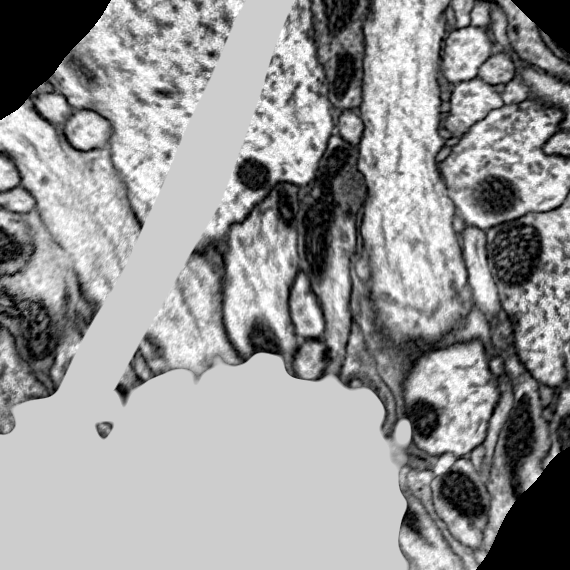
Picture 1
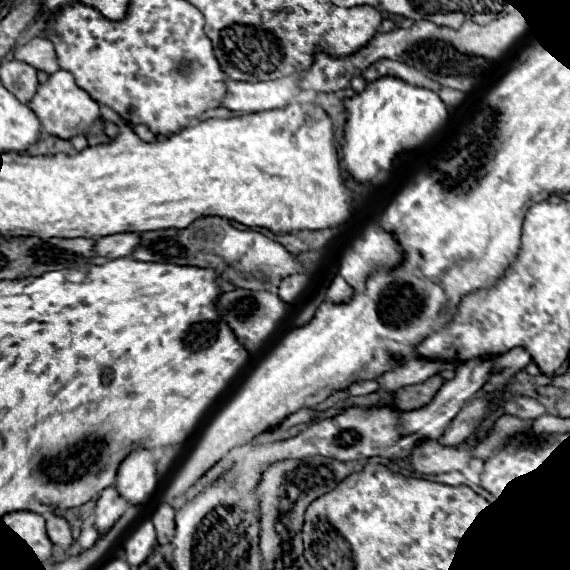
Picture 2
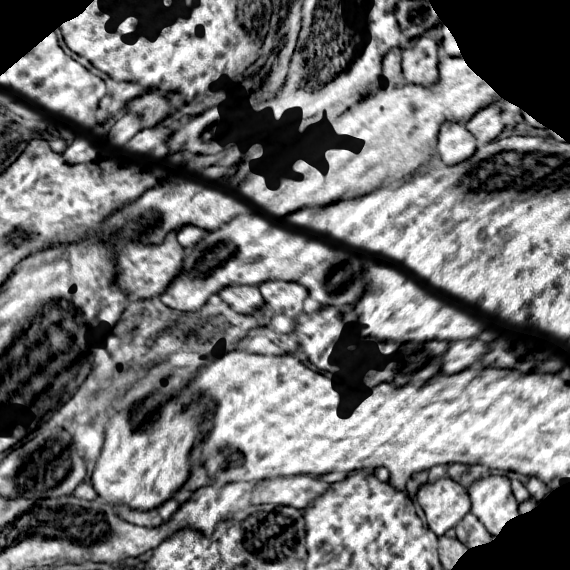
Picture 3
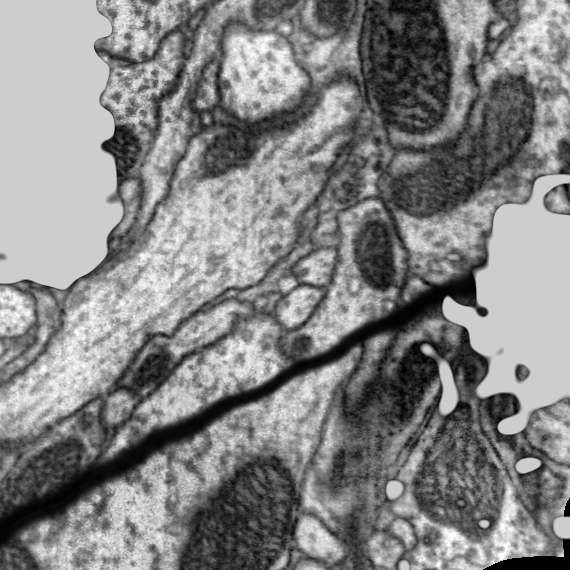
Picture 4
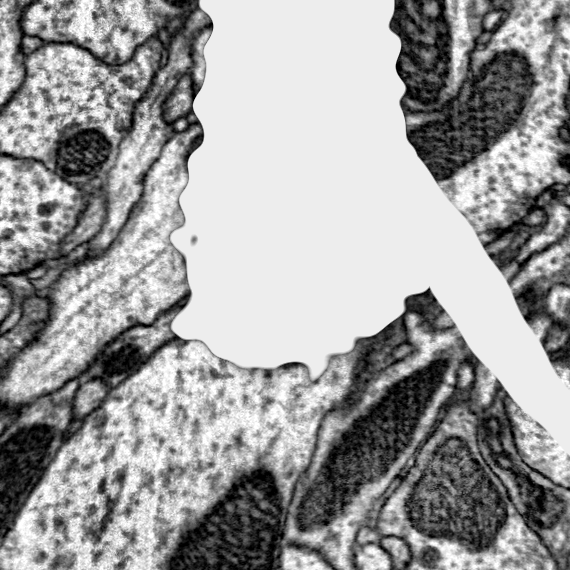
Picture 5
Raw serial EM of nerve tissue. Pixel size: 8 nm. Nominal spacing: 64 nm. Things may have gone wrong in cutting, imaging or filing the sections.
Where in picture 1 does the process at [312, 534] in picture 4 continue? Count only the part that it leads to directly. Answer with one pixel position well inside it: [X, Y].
[87, 129]

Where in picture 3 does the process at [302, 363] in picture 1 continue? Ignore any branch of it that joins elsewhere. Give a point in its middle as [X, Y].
[246, 299]

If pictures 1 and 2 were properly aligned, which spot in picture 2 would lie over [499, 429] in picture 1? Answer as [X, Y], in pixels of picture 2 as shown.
[422, 77]

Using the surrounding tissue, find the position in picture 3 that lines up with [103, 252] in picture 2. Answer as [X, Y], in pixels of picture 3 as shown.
[469, 348]

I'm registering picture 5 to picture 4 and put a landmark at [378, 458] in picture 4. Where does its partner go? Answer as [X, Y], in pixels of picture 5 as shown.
[369, 479]

